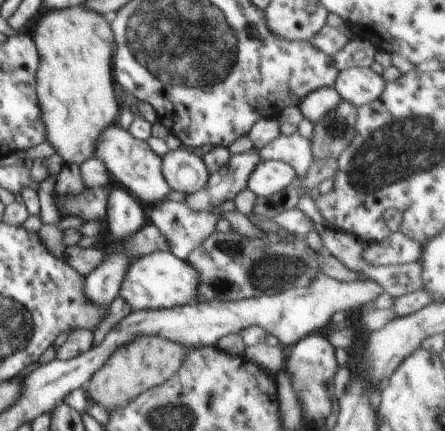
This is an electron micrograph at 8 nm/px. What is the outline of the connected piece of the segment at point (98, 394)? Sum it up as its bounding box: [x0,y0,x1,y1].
[85,336,189,412]

